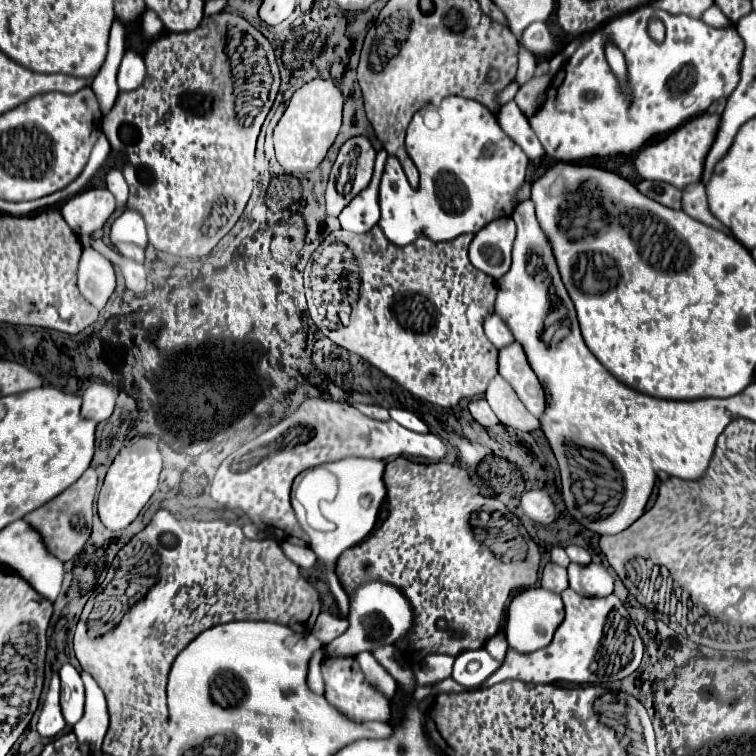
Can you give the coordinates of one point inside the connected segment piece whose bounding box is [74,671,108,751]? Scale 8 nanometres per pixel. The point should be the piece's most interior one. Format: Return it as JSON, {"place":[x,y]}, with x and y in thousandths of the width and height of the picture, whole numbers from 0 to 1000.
{"place":[119,966]}

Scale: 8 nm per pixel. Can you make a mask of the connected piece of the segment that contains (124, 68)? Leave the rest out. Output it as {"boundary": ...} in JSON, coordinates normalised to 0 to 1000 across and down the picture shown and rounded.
{"boundary":[[[169,67],[156,91],[156,118],[177,120],[190,110],[190,104],[193,104],[193,86],[189,75],[177,67]]]}

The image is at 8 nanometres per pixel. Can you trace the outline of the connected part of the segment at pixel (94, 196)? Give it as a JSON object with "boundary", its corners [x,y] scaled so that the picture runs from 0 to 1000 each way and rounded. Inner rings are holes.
{"boundary":[[[119,250],[90,263],[82,274],[82,287],[98,308],[122,311],[138,300],[151,274],[153,269],[143,250]]]}

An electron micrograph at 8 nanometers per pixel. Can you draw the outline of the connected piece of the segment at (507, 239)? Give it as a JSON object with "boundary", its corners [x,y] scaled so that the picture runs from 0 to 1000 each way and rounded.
{"boundary":[[[675,287],[656,290],[635,303],[622,321],[622,345],[630,356],[661,369],[675,356],[675,332],[683,298]]]}

